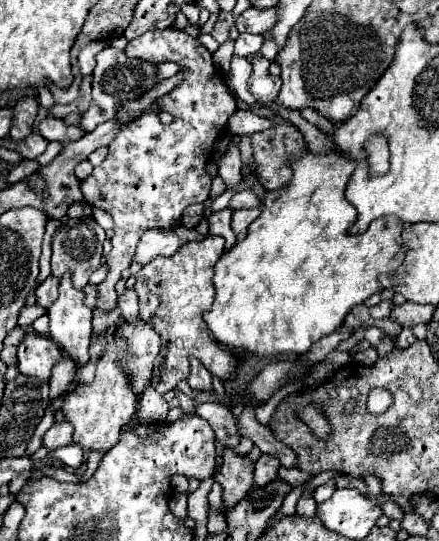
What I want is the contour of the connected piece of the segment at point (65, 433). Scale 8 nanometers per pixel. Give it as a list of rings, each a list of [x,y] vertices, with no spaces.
[[[60,421],[56,425],[52,425],[46,435],[42,437],[42,445],[46,449],[58,449],[58,447],[64,447],[64,445],[70,445],[72,443],[72,425],[68,421]]]

